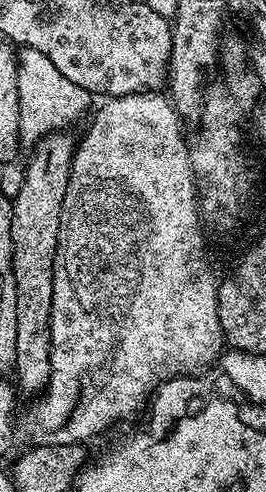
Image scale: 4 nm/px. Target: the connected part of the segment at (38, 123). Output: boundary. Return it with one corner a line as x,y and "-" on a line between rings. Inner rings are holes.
32,47
22,48
18,52
18,79
17,87
19,91
19,131
21,143
24,146
33,147
45,136
53,131
70,128
70,124
75,122
93,102
91,93
80,86
74,85
69,78
62,76
58,72
53,61
49,60
43,53

